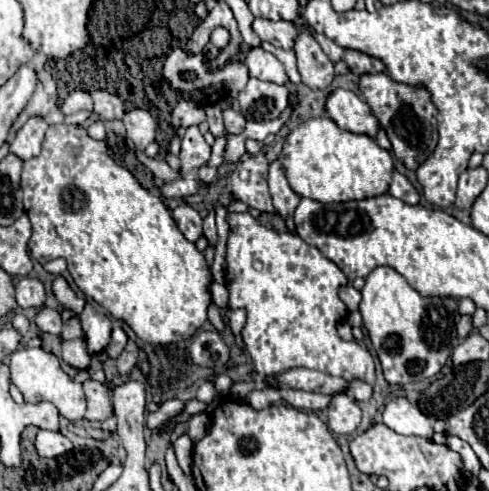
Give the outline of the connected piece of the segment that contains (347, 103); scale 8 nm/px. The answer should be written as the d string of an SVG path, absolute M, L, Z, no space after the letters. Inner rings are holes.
M333 89L327 95L325 113L345 131L367 133L369 137L375 137L379 131L379 121L371 113L369 105L347 89Z

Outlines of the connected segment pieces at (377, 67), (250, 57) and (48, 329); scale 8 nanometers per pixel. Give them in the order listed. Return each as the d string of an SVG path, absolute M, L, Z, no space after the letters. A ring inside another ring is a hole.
M345 49L345 61L349 65L349 69L355 75L363 75L363 73L383 73L385 71L385 63L381 59L375 59L367 53L355 51L355 49Z
M253 47L247 53L245 63L249 67L251 77L263 79L263 81L273 81L273 83L285 83L287 81L285 69L279 63L279 59L273 53L269 53L269 51L261 49L261 47Z
M43 307L37 315L37 327L41 333L61 333L61 313L57 309L49 309L49 307Z

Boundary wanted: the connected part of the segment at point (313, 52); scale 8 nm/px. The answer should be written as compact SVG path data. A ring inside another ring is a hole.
M303 17L295 21L295 25L301 29L299 43L295 43L297 53L297 67L301 73L301 81L311 89L327 89L329 83L335 77L335 69L331 59L323 53L323 49L317 45L313 35L309 35L303 27Z

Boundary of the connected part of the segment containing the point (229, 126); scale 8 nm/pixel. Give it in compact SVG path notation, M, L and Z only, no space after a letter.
M223 111L223 119L225 119L225 129L231 135L239 135L245 129L245 119L241 113L237 111Z

